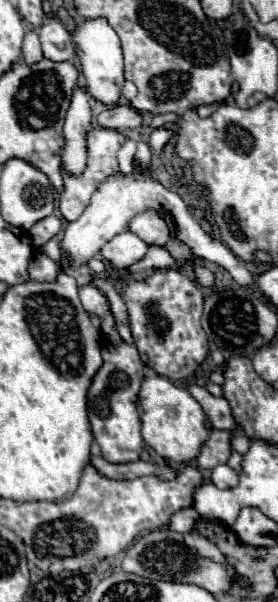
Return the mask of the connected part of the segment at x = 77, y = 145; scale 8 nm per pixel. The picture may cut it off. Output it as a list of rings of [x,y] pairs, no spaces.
[[[76,88],[72,96],[70,110],[64,122],[64,150],[62,150],[62,168],[68,176],[80,176],[86,168],[86,134],[90,130],[92,112],[84,90]]]

